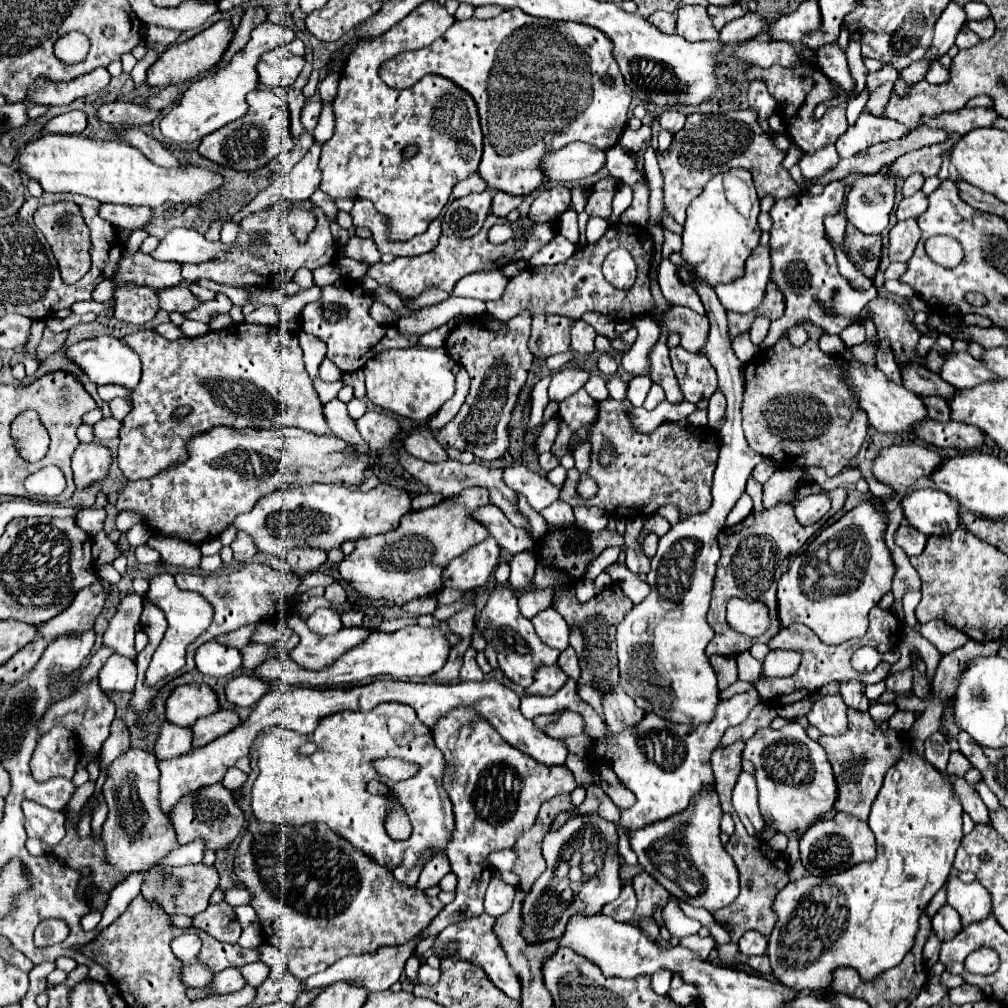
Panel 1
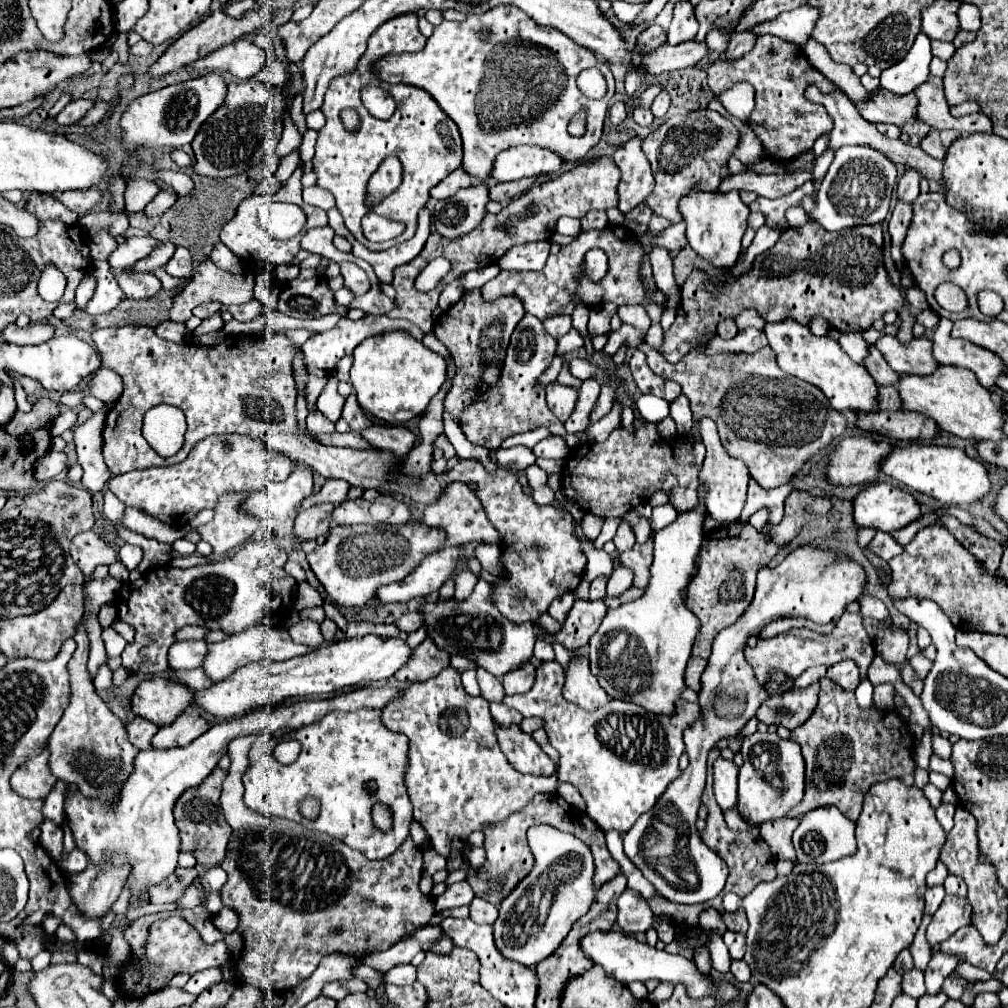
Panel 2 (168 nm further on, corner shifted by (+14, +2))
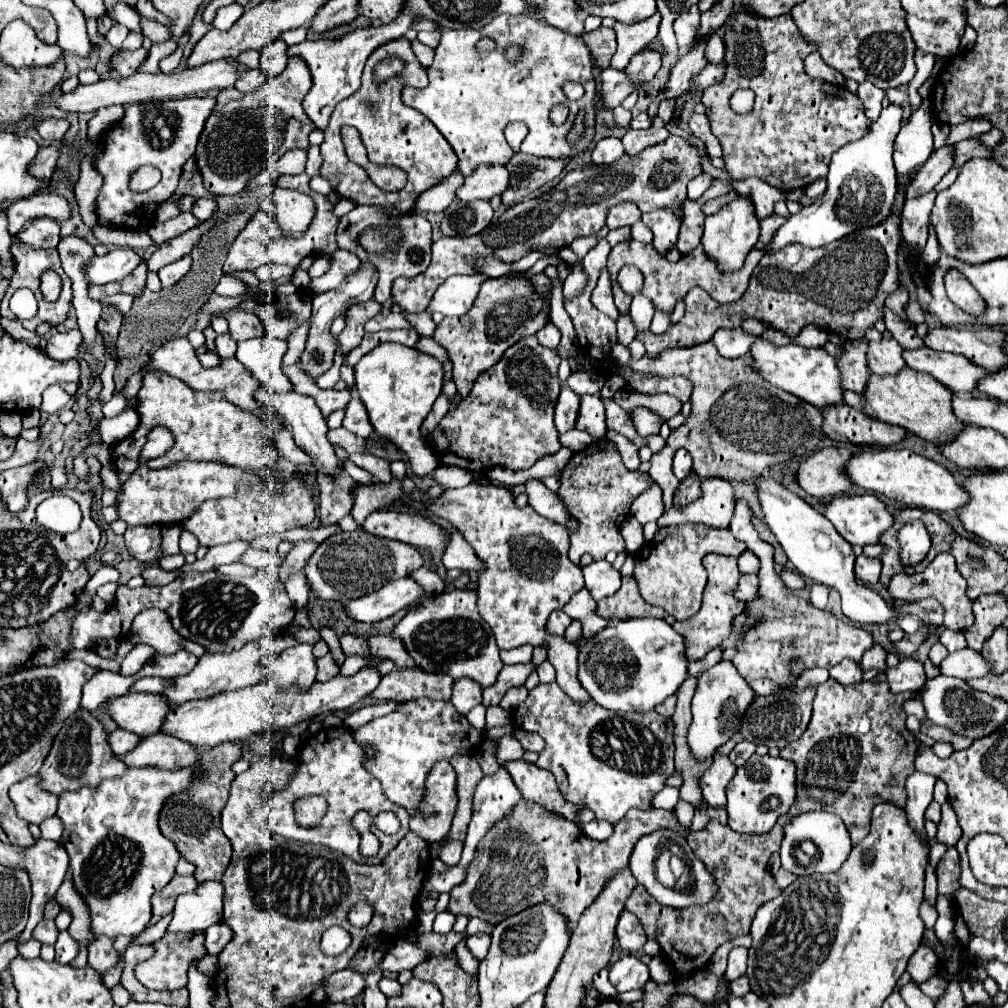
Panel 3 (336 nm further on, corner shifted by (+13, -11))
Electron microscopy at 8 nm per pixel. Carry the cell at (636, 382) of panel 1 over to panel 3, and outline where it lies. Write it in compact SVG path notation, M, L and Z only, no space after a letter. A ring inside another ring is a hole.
M619 312L619 318L617 318L617 336L619 336L619 342L625 344L625 346L637 336L635 324L631 324L631 316L627 312Z

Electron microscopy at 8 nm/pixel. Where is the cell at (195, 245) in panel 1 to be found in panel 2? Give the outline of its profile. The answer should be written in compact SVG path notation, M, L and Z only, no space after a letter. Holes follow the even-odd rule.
M128 237L126 243L118 245L118 249L110 255L110 267L112 269L124 269L124 267L132 267L138 259L144 259L146 255L150 255L150 251L154 251L154 247L158 247L158 239L154 237Z

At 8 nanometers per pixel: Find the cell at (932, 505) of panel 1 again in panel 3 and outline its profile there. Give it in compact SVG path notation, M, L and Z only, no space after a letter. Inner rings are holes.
M873 494L835 496L831 502L827 502L825 516L853 546L875 544L881 532L893 524L893 516Z

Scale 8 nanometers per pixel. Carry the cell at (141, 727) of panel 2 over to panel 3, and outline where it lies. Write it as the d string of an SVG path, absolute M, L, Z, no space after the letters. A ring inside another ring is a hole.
M115 730L115 732L111 732L109 736L107 736L107 742L109 742L109 748L111 748L111 752L113 754L125 754L125 752L129 752L131 748L135 748L137 744L139 744L139 736L137 734L133 734L133 732L127 732L127 730Z

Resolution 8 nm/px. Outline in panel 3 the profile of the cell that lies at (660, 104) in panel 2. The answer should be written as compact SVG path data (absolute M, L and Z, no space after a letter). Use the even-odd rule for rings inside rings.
M667 98L667 100L663 100L661 104L659 104L659 118L663 120L663 122L669 122L671 120L671 116L673 116L673 110L675 110L675 98Z

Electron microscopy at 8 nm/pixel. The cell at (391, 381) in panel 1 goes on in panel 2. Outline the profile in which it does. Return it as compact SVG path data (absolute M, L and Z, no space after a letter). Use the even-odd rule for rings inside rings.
M404 331L374 335L354 349L350 383L358 395L360 407L378 419L402 423L424 413L432 397L440 391L444 379L444 359Z

